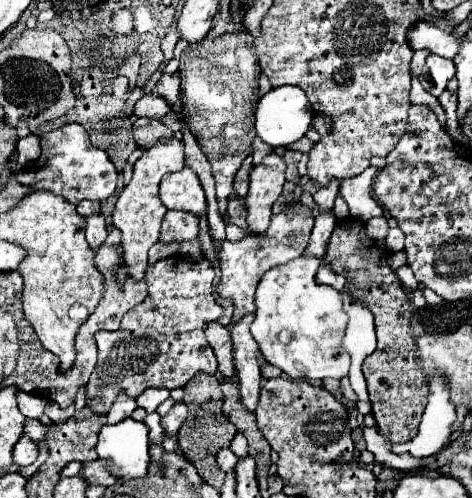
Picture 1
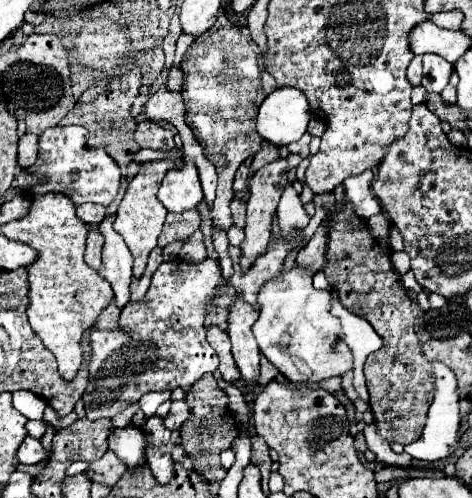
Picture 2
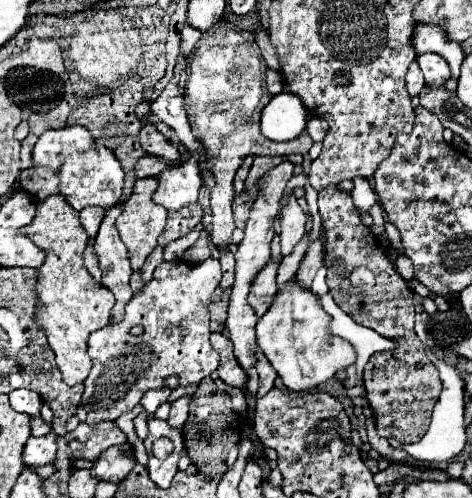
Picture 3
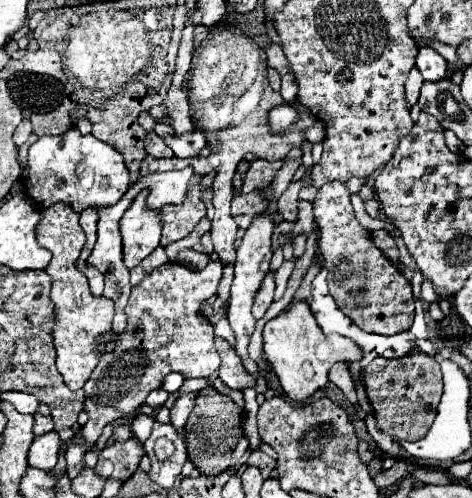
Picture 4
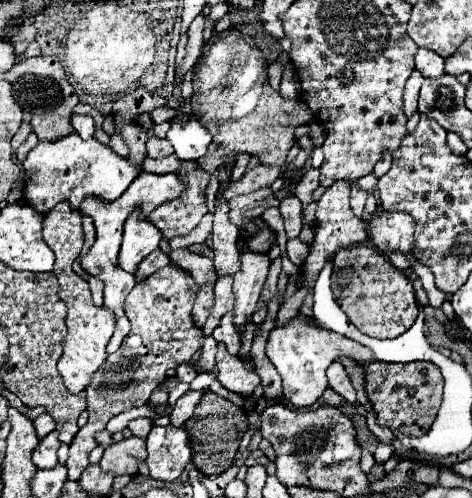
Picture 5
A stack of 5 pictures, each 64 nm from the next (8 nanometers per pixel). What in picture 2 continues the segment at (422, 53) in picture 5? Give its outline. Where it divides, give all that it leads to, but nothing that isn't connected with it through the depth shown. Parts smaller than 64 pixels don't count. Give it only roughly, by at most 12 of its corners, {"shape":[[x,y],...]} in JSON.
{"shape":[[424,54],[422,86],[440,94],[448,86],[452,64]]}

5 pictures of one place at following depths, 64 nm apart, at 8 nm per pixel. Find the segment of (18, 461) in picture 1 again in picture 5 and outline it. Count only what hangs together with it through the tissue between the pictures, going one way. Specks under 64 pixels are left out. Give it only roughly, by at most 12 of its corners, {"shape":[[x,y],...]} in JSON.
{"shape":[[58,432],[44,436],[32,452],[36,468],[58,464]]}

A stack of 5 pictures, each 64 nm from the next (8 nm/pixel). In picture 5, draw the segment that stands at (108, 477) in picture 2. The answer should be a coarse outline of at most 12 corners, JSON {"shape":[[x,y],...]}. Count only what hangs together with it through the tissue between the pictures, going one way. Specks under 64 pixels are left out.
{"shape":[[130,436],[104,450],[100,468],[136,476],[146,442]]}

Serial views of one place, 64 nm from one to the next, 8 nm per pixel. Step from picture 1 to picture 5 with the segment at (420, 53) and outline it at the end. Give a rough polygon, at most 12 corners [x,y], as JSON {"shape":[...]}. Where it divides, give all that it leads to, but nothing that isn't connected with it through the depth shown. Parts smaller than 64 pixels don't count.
{"shape":[[412,70],[404,88],[404,112],[416,112],[424,76]]}

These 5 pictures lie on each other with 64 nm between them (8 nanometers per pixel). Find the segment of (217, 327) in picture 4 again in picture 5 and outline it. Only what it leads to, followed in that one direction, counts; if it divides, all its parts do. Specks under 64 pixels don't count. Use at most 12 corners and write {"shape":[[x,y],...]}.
{"shape":[[232,312],[222,316],[212,336],[238,354],[242,342],[234,328]]}

